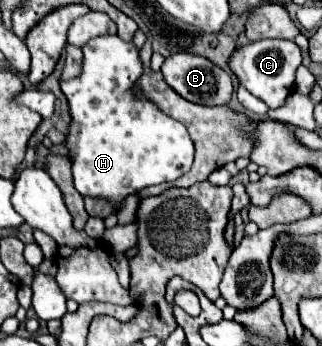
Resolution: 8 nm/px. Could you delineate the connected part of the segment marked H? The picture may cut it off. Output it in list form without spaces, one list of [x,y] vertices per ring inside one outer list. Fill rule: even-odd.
[[[103,34],[81,50],[81,74],[73,80],[59,80],[71,116],[63,144],[79,194],[101,198],[119,212],[127,196],[183,176],[193,164],[193,142],[181,122],[139,96],[137,80],[143,64],[133,42],[123,42],[117,34]]]

